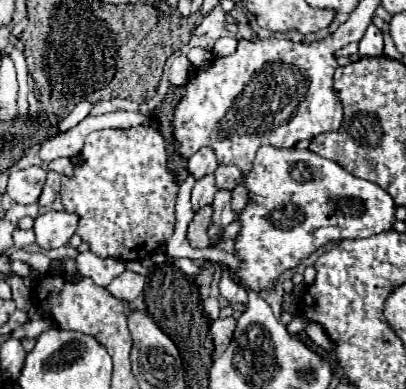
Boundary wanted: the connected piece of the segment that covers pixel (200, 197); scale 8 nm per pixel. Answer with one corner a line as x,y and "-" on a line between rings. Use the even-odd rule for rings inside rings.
206,174
200,180
196,180
196,184
192,188
192,208
194,208
194,212
200,206
210,204
214,194
216,194
216,190
218,188
216,188
216,182
214,182
214,174

